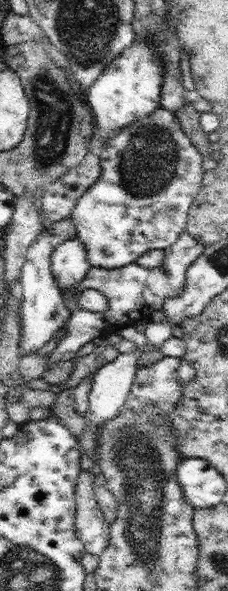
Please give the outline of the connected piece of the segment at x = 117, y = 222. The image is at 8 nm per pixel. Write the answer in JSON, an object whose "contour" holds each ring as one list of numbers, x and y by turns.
{"contour":[[159,105,151,115,130,123,117,135,108,138,99,159,101,174,98,181,78,199,71,213,76,235,84,243,88,262,106,269,122,267,136,262,146,251,164,250,176,242,186,229,190,206,198,196,209,164,194,147,175,113]]}

